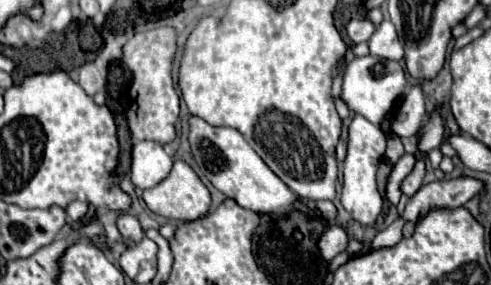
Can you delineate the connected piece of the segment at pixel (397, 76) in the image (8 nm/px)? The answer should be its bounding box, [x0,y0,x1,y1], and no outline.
[342,55,406,125]

